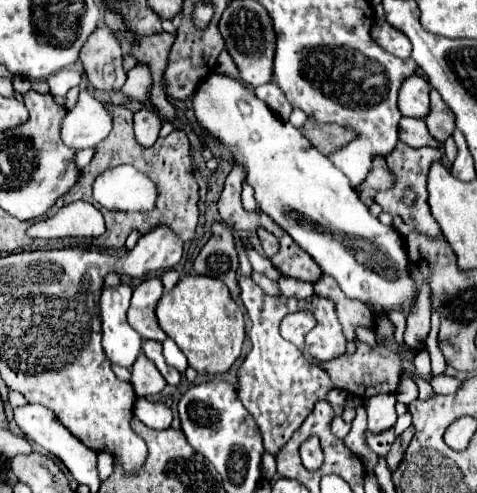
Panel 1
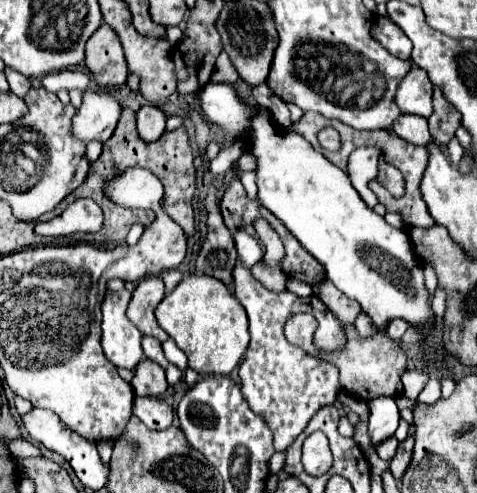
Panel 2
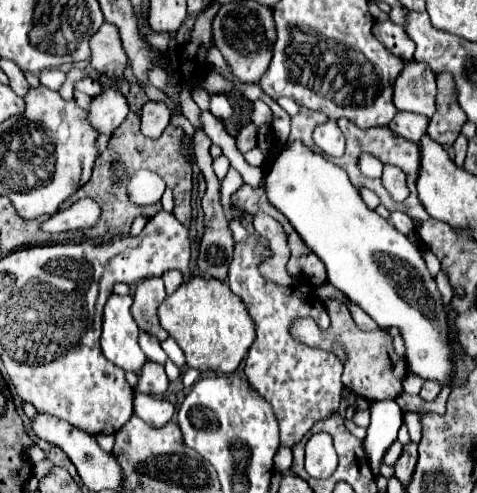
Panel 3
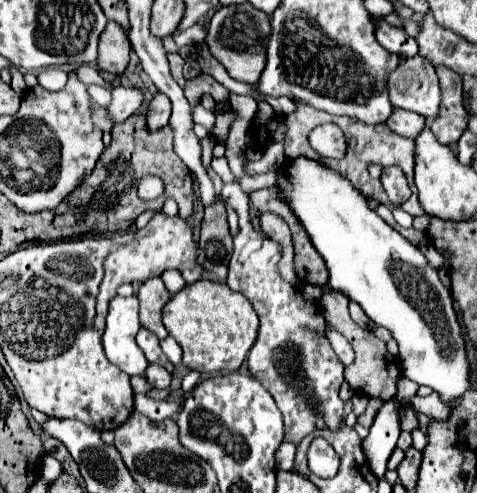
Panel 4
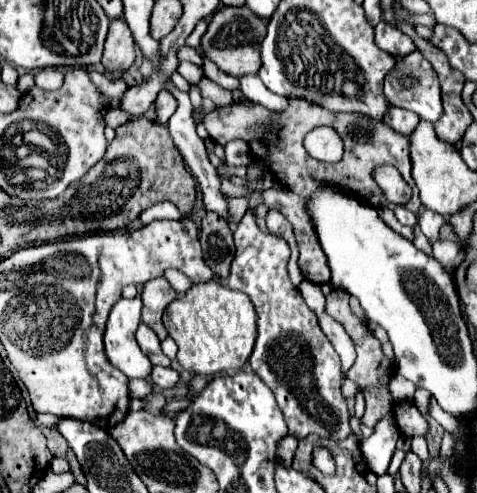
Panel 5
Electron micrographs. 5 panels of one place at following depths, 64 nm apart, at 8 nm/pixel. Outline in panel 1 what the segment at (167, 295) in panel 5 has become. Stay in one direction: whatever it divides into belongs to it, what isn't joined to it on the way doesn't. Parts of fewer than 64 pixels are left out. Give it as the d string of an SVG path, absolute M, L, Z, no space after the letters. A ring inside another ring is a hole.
M150 276L142 280L142 284L132 294L128 308L128 322L144 340L150 338L164 342L168 338L166 332L158 326L154 314L160 296L162 296L162 280L158 276Z

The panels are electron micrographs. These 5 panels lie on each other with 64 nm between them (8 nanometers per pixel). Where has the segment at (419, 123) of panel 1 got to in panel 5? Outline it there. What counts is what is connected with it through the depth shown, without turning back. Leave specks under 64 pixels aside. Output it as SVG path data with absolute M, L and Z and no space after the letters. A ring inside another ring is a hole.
M392 106L392 108L388 108L388 118L384 116L384 122L386 122L390 128L394 128L396 132L400 132L400 134L404 134L404 136L410 136L412 130L416 128L416 124L420 122L420 116L408 112L408 110L402 110L402 108Z

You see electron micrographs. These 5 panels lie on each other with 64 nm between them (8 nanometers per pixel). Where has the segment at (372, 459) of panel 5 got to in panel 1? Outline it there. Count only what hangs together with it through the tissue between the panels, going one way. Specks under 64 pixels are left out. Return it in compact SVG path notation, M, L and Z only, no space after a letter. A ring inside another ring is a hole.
M378 394L364 402L364 408L368 412L368 430L372 434L380 434L384 430L394 428L396 424L396 396L394 394Z

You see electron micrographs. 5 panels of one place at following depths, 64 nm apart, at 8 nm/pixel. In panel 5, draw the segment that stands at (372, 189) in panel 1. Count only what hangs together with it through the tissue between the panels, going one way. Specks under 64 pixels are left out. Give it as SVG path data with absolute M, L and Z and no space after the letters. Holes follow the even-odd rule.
M382 164L378 168L374 168L372 172L374 182L380 186L380 190L384 192L384 196L394 202L394 204L406 204L412 196L410 186L404 182L404 178L400 176L400 172L396 172L396 168Z

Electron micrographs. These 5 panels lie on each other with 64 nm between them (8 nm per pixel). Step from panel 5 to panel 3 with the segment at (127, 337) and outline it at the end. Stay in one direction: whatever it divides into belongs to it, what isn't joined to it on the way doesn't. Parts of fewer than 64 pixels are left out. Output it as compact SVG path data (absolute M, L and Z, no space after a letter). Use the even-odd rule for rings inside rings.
M112 294L104 306L102 352L104 356L126 372L140 372L146 362L138 346L138 324L132 318L132 296Z

